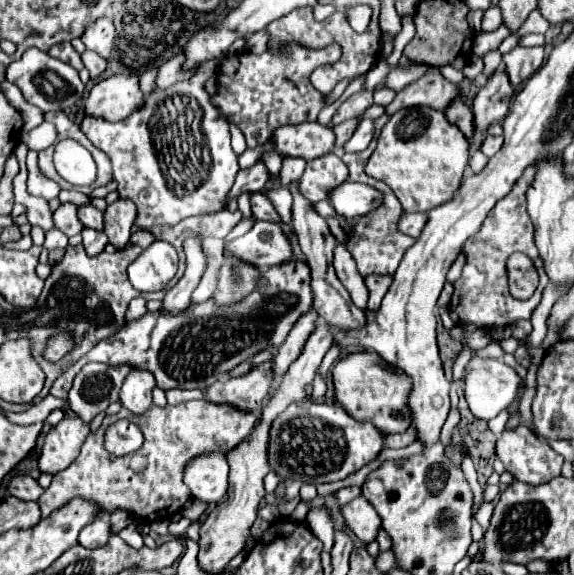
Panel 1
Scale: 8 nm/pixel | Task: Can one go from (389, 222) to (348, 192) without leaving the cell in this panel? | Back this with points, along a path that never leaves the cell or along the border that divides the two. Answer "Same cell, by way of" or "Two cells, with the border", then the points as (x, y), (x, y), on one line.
Two cells, with the border (348, 180), (370, 185), (382, 193), (382, 203), (378, 209), (351, 221)

